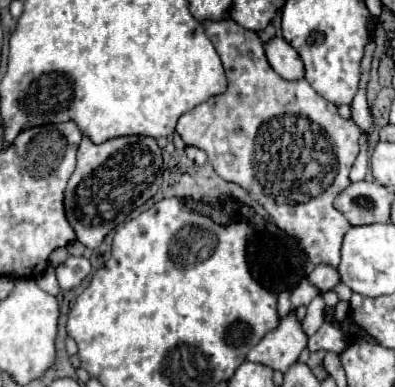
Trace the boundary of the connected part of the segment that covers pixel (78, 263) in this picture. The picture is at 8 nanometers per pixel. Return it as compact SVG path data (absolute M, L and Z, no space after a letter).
M69 257L63 265L57 267L57 281L61 289L73 289L89 275L91 263L85 257Z

